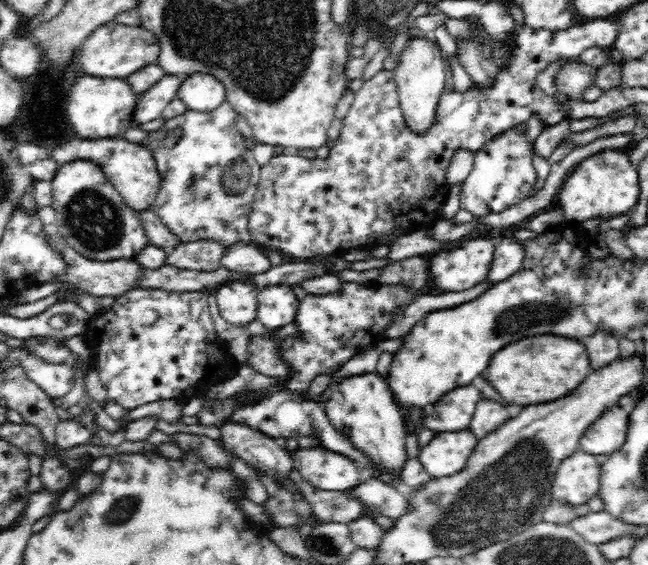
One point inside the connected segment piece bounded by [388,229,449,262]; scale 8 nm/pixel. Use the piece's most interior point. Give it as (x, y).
(416, 243)

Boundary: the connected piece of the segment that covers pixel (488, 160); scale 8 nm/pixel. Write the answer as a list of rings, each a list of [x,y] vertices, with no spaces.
[[[520,123],[512,129],[503,131],[476,151],[476,160],[468,178],[462,183],[460,208],[468,210],[475,217],[486,216],[490,212],[500,212],[510,208],[524,198],[537,180],[533,166],[534,148],[531,138],[524,134],[525,125]]]

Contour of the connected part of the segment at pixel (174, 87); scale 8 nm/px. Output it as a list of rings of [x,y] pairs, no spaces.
[[[165,74],[146,92],[142,92],[136,102],[136,108],[132,112],[134,126],[137,127],[139,124],[142,126],[146,122],[161,118],[166,105],[174,100],[182,79],[183,76]]]

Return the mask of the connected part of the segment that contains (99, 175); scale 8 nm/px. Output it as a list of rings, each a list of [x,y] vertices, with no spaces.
[[[77,159],[59,166],[51,185],[51,207],[56,213],[58,230],[68,246],[82,256],[102,262],[131,260],[150,243],[144,236],[138,211],[125,204],[98,163],[90,159]]]

